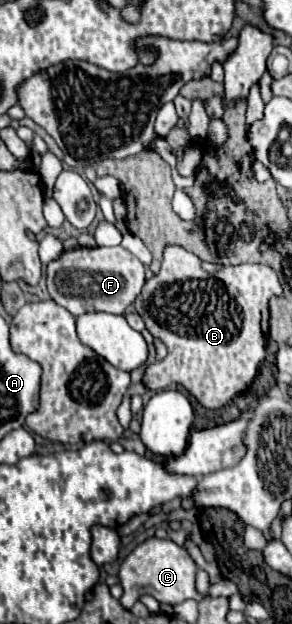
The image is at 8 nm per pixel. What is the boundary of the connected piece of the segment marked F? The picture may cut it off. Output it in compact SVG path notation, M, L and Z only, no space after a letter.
M96 246L64 250L56 260L46 264L46 286L52 300L64 306L70 314L102 310L110 314L124 314L136 300L144 284L144 264L122 246Z

